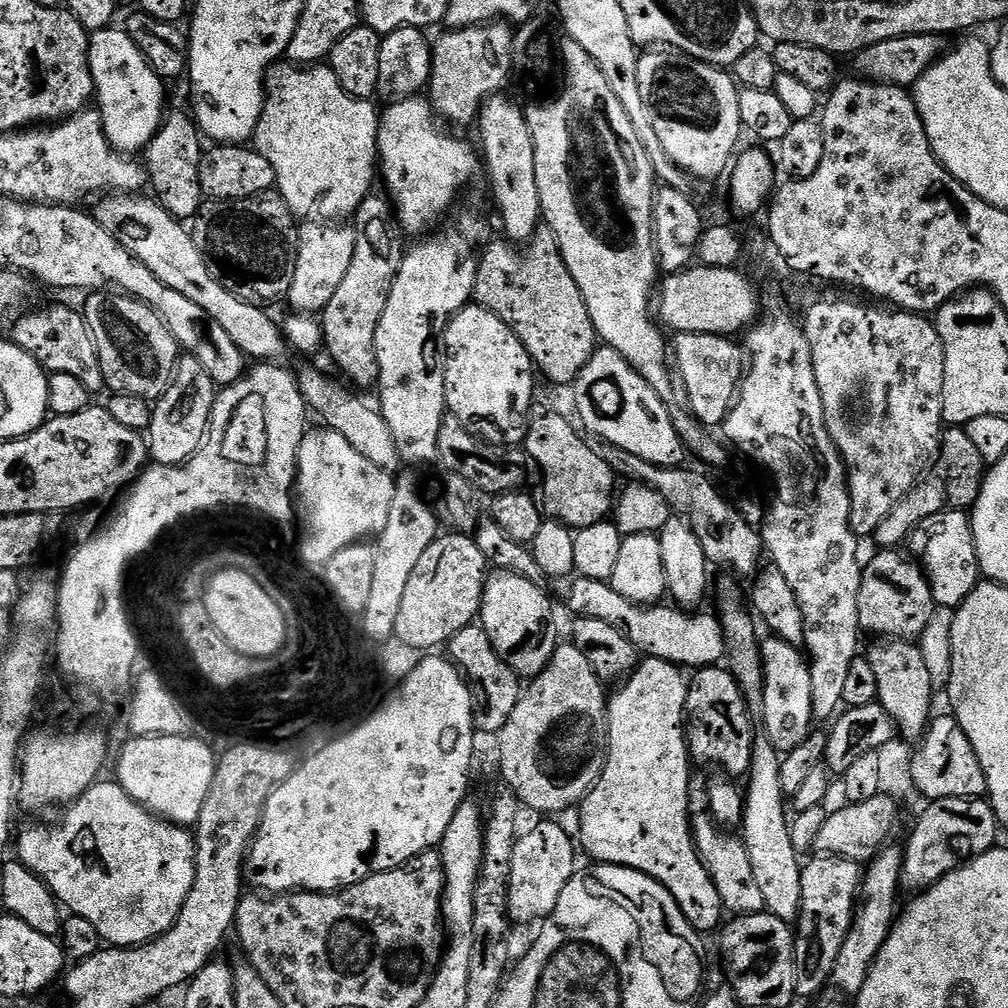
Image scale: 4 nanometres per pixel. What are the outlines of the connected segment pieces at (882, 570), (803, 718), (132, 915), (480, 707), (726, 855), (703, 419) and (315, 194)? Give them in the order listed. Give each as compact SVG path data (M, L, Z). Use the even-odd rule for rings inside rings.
M880 550L872 561L863 565L858 590L858 618L865 633L873 632L876 638L919 641L930 614L937 607L932 587L924 569L915 559L907 560L900 550Z
M779 638L765 639L762 644L764 657L764 719L763 733L770 743L787 754L801 744L805 736L814 731L814 717L810 702L810 670L806 656L797 645Z
M97 782L91 788L86 789L80 797L73 800L71 804L63 809L64 821L57 828L47 828L44 824L32 824L29 828L19 829L14 840L14 852L17 852L19 863L25 864L31 872L36 874L40 880L47 884L52 891L52 895L71 915L86 918L86 922L94 925L94 930L98 930L101 941L117 948L135 948L138 944L149 944L151 940L156 940L162 934L166 934L174 926L186 898L190 894L190 886L194 886L194 874L196 873L196 841L193 833L187 827L172 824L162 817L147 812L142 805L134 802L130 794L118 782L104 784Z
M474 622L458 630L458 634L454 634L448 641L446 652L451 663L463 672L468 687L472 690L472 715L476 718L477 729L481 733L500 733L506 722L510 722L510 714L514 714L514 706L518 706L520 701L521 677L497 654L486 630L479 623Z
M698 814L692 816L692 841L696 843L698 854L712 875L714 886L718 886L718 894L722 898L725 909L729 913L749 916L755 912L765 911L762 890L754 879L754 866L750 866L750 854L744 848L743 839L739 835L731 836L712 819L711 815Z
M682 332L679 333L675 337L676 341L671 341L670 348L671 351L674 353L674 368L675 371L678 373L678 380L684 383L684 392L688 395L688 404L690 407L691 415L695 416L697 420L700 421L701 424L705 426L711 426L711 424L716 424L716 426L723 425L724 420L728 417L729 412L732 411L733 403L738 395L738 385L743 381L746 375L746 352L743 347L740 348L738 345L735 344L735 339L726 337L726 336L715 336L714 334L694 334L693 332Z
M280 62L269 68L268 75L264 81L264 109L258 118L258 126L254 137L254 147L256 151L262 154L262 158L266 158L266 162L270 162L270 166L274 166L274 174L276 175L275 191L280 193L280 197L288 204L288 208L292 211L293 216L297 218L308 218L311 212L321 212L323 219L328 222L340 222L348 216L355 217L358 206L373 191L372 179L378 176L378 126L380 118L378 108L372 100L355 100L350 94L346 94L346 90L342 90L342 82L338 82L338 78L334 74L334 70L327 66L297 66L291 62Z

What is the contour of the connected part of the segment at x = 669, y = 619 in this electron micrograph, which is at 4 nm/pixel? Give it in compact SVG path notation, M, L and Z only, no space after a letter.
M575 577L569 581L568 608L575 615L598 618L614 626L627 637L631 644L645 657L665 660L681 669L699 670L719 665L725 659L724 631L719 619L712 616L696 616L695 611L679 607L647 606L630 602L612 588L611 583L596 579Z

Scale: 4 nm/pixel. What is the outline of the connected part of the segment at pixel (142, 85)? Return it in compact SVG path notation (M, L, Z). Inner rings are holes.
M120 26L100 28L89 35L88 65L96 87L94 100L97 105L100 103L98 111L106 138L125 154L136 154L147 148L164 123L165 81L149 66L142 50L134 46L128 33Z

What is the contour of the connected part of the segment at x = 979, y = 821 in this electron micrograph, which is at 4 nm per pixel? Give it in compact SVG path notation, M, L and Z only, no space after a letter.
M946 798L934 800L928 809L916 820L908 844L903 845L904 865L900 875L901 889L923 890L930 884L937 884L942 877L950 874L968 860L988 852L997 843L998 825L992 805L987 799Z

